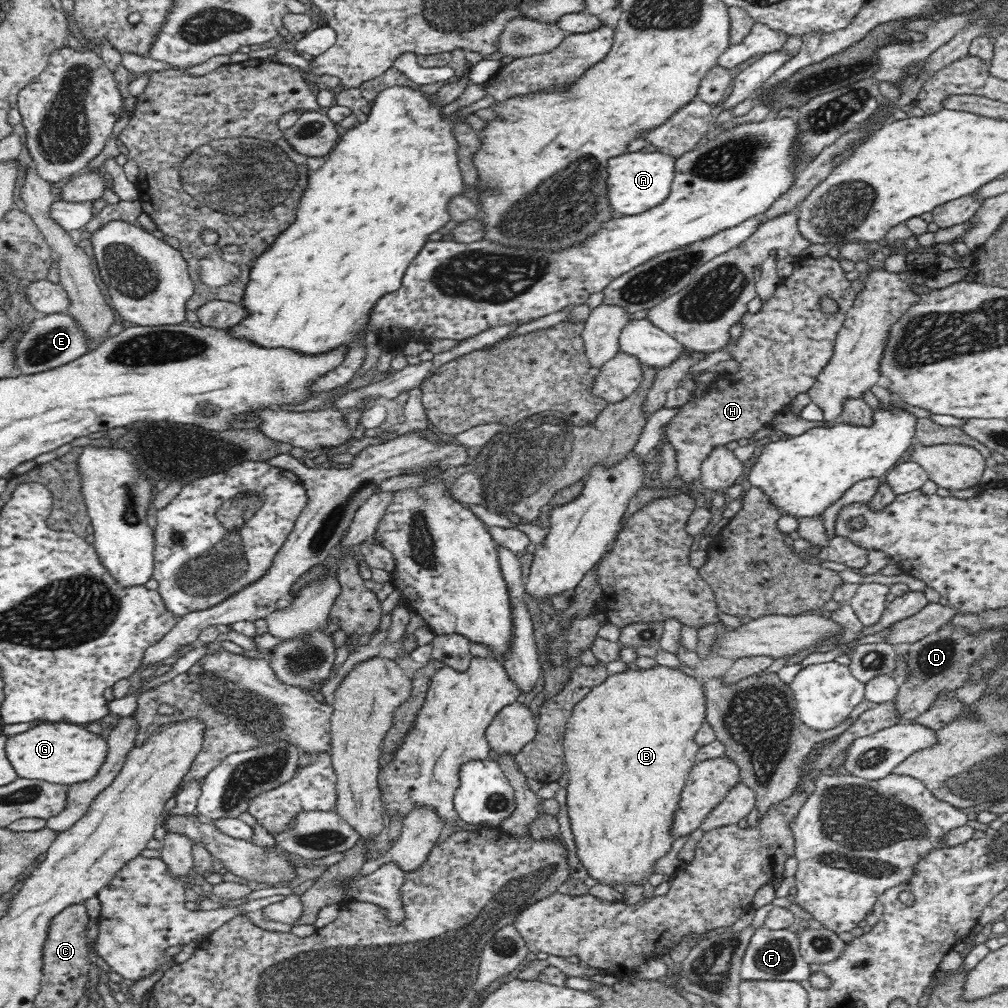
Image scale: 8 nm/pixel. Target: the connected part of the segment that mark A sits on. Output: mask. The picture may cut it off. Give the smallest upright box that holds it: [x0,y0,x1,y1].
[607,152,676,214]

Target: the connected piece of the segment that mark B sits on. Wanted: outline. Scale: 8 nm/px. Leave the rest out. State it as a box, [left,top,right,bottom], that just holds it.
[563,665,706,887]

